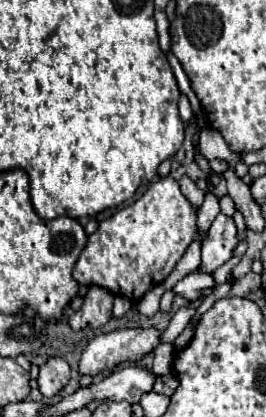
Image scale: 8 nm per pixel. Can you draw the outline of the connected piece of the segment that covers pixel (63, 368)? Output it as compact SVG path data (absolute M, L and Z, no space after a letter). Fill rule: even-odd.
M52 357L48 359L48 363L44 363L40 367L40 375L38 375L38 385L40 385L40 393L50 399L54 395L58 395L70 381L70 367L64 359Z

